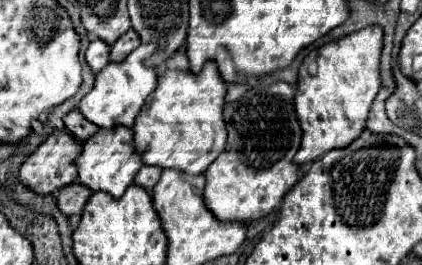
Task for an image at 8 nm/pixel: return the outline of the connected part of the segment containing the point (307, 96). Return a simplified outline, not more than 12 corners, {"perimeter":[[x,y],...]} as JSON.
{"perimeter":[[383,28],[299,70],[299,164],[361,134],[381,88]]}

